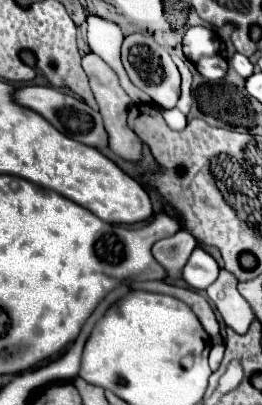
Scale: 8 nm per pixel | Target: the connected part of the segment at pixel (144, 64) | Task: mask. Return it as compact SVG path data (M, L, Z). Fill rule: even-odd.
M146 33L128 35L122 43L122 63L126 73L130 75L130 81L144 93L148 93L162 109L176 107L176 101L180 97L180 73L170 53L162 45L158 45L152 35Z

